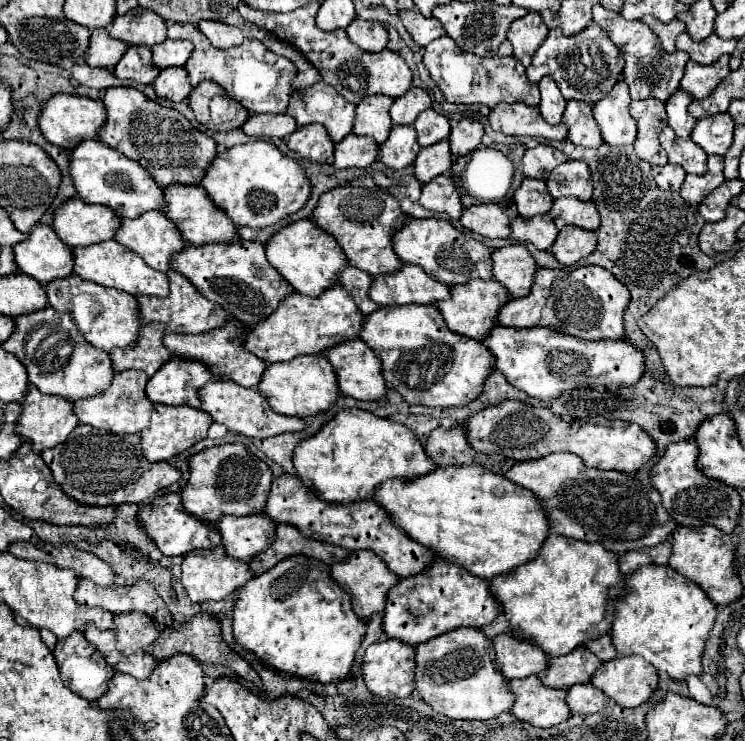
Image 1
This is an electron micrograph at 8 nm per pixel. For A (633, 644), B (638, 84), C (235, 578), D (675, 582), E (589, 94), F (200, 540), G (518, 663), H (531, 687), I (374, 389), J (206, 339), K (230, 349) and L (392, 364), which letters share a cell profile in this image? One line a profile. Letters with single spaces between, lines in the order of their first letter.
A D
B
C
E
F
G
H
I
J K
L

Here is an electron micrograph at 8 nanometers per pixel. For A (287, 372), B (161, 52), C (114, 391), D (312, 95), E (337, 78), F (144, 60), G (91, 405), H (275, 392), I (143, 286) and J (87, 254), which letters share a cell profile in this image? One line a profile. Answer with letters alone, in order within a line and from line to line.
A H
B
C G
D
E
F
I J

